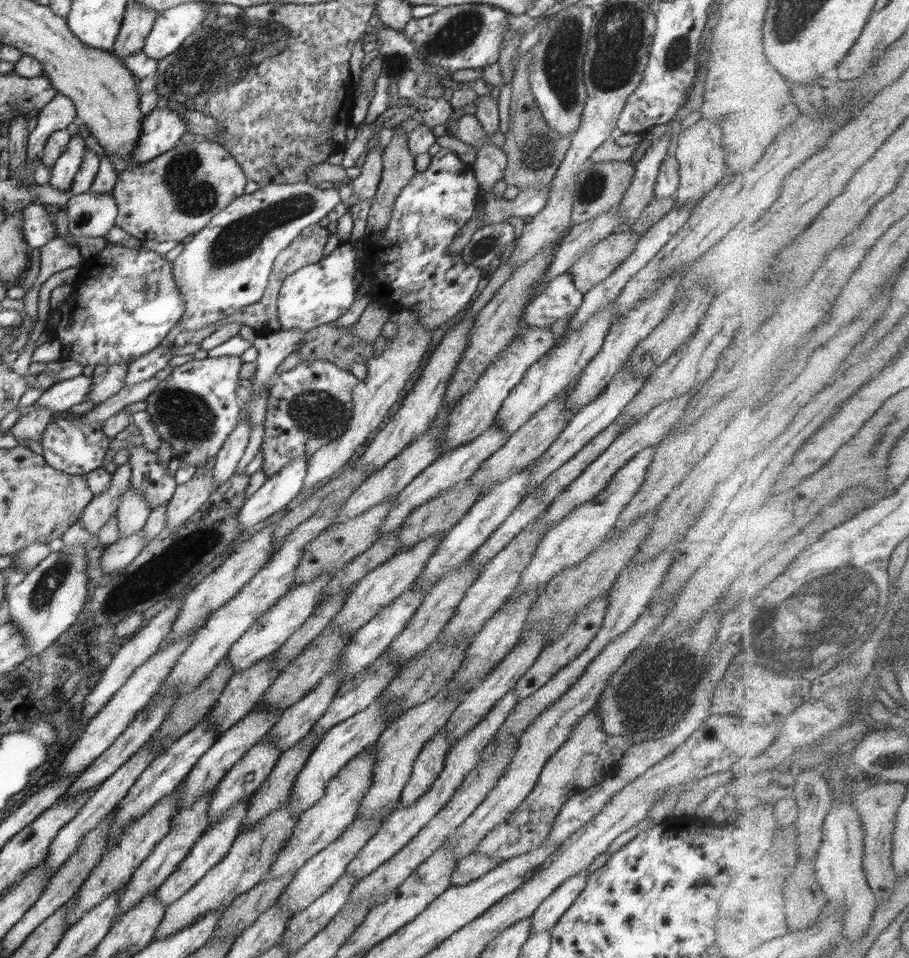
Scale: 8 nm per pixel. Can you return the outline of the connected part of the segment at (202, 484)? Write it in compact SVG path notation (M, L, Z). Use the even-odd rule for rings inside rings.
M211 470L204 475L194 475L186 483L177 485L173 497L166 506L167 530L174 530L182 526L193 514L209 500L209 496L216 492Z

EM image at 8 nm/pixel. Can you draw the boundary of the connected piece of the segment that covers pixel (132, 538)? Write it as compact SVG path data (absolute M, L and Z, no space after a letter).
M141 529L106 546L100 557L100 566L103 572L117 572L126 568L137 557L137 554L142 552L146 542L143 529Z

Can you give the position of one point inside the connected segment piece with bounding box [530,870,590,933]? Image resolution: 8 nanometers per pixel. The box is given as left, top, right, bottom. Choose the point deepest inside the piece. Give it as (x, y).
(549, 912)

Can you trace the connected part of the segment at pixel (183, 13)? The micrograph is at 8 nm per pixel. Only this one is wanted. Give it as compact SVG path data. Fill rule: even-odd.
M185 3L160 11L142 50L159 61L180 49L188 38L205 21L208 8L200 3Z

